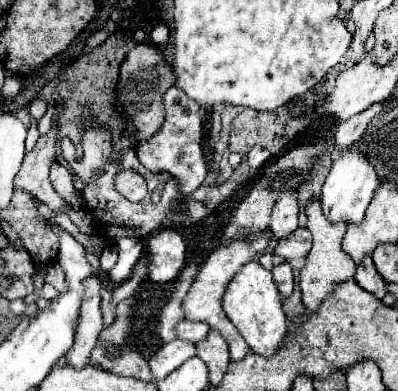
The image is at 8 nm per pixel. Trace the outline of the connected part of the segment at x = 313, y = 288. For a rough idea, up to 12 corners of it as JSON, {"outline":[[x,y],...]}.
{"outline":[[311,200],[313,248],[299,274],[303,304],[317,312],[337,284],[355,276],[343,252],[345,224]]}

